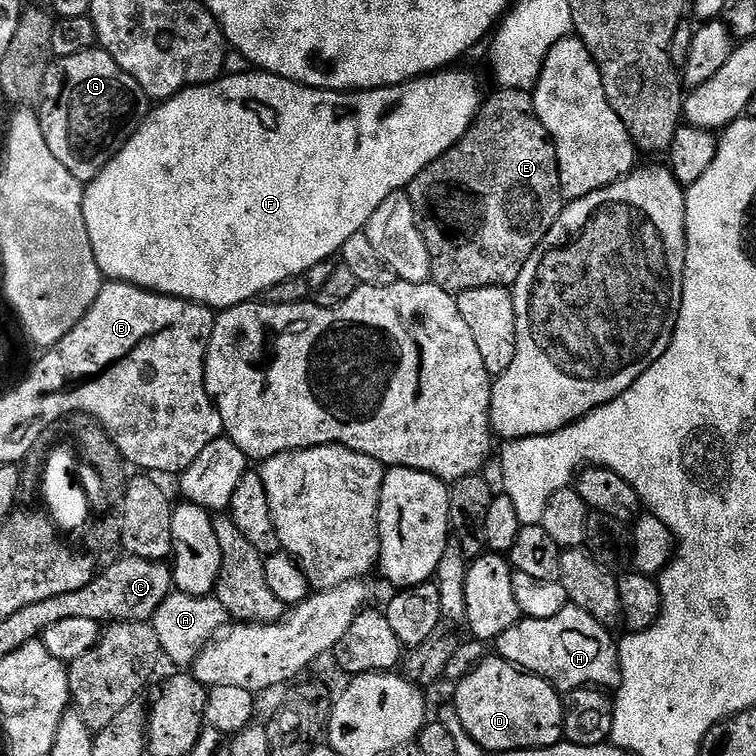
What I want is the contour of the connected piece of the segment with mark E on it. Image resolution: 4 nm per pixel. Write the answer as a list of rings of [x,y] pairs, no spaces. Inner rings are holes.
[[[500,88],[496,90],[493,96],[485,95],[480,108],[476,112],[474,122],[462,134],[462,138],[450,150],[446,150],[418,178],[414,178],[407,186],[407,194],[410,202],[414,206],[414,218],[422,238],[426,242],[426,250],[430,250],[430,266],[432,267],[431,283],[437,284],[442,290],[459,294],[466,290],[474,290],[478,286],[498,286],[499,288],[508,288],[516,283],[518,274],[522,274],[522,266],[530,262],[530,254],[546,238],[548,231],[554,226],[554,222],[559,218],[560,211],[564,209],[565,199],[560,192],[560,171],[558,170],[558,158],[556,157],[556,147],[548,137],[548,132],[542,126],[538,114],[534,110],[532,101],[532,92],[523,92],[522,90],[510,90],[509,88]]]

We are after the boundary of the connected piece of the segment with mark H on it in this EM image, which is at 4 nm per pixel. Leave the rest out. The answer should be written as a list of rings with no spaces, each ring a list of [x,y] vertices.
[[[569,606],[558,610],[554,618],[522,618],[495,640],[494,652],[523,672],[541,676],[557,690],[589,686],[612,690],[620,683],[620,649],[608,632],[611,631],[586,614],[586,610]]]

